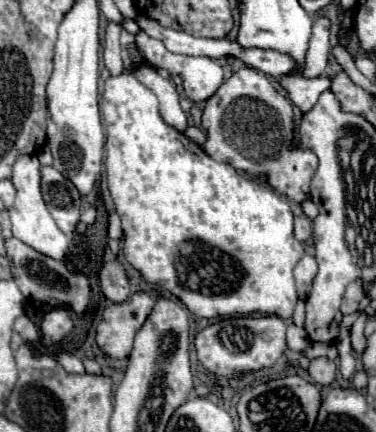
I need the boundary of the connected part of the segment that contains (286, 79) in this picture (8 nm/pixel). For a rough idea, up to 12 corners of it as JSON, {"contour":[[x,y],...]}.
{"contour":[[286,74],[278,84],[302,112],[330,88],[328,78]]}

